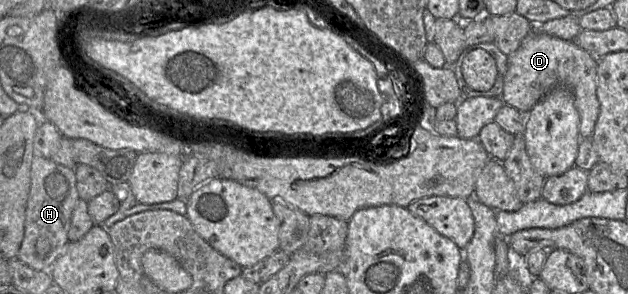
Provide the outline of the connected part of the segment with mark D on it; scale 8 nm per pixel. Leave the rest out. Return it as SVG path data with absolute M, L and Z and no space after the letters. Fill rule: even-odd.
M532 29L518 49L507 56L507 71L503 80L501 98L522 114L531 109L551 90L569 88L580 118L581 139L591 139L598 118L600 104L596 95L597 62L588 52L566 41Z

